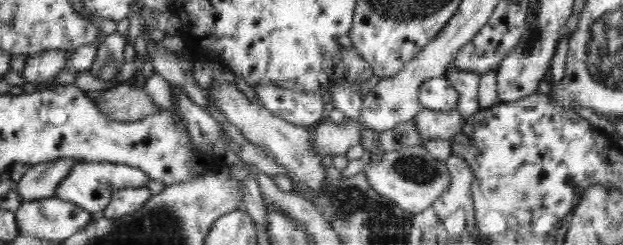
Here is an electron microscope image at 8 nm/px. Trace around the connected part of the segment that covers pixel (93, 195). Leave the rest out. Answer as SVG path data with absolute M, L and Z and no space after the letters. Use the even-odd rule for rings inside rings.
M77 162L59 183L56 197L94 214L103 212L109 206L115 190L147 186L149 181L147 172L124 163Z

